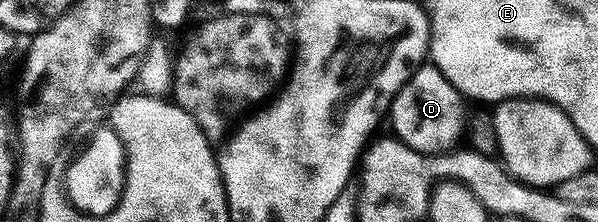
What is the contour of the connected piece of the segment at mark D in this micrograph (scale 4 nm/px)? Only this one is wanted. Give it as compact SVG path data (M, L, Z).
M423 63L410 76L409 82L395 95L390 104L388 124L407 144L410 152L423 154L449 154L463 143L468 132L467 101L444 78L444 74L433 63Z

